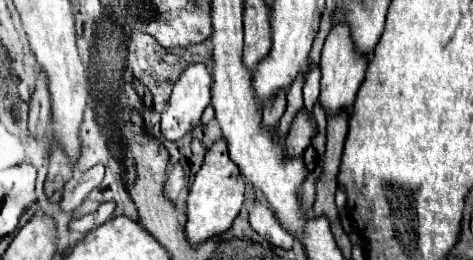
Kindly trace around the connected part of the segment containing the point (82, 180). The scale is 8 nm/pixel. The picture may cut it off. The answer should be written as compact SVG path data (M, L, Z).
M94 166L86 174L76 174L74 178L70 178L62 188L60 210L70 214L76 206L82 204L82 200L88 196L88 192L102 182L102 178L104 178L104 168L102 166Z

